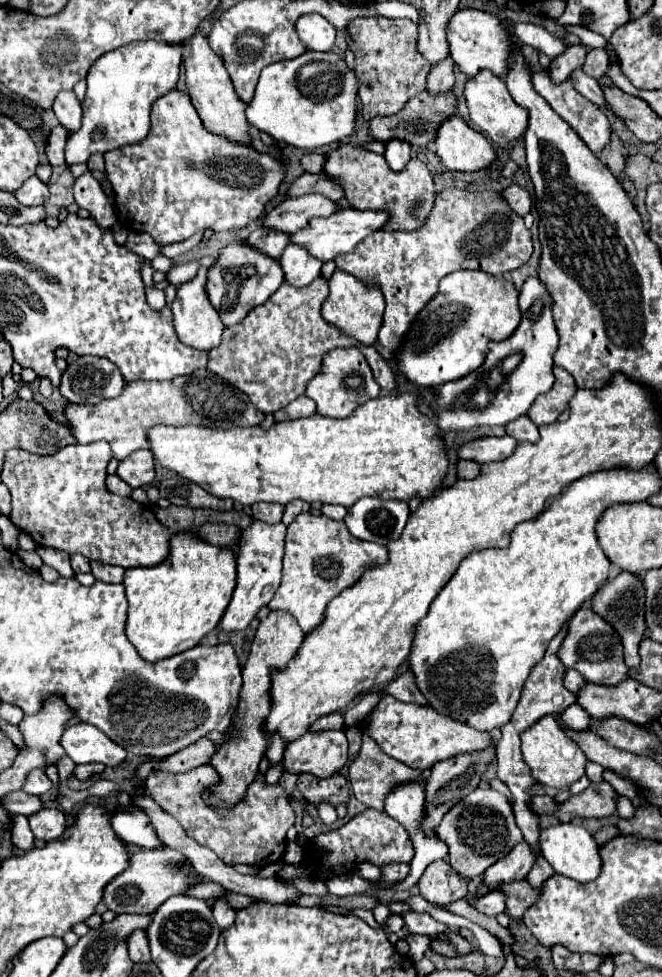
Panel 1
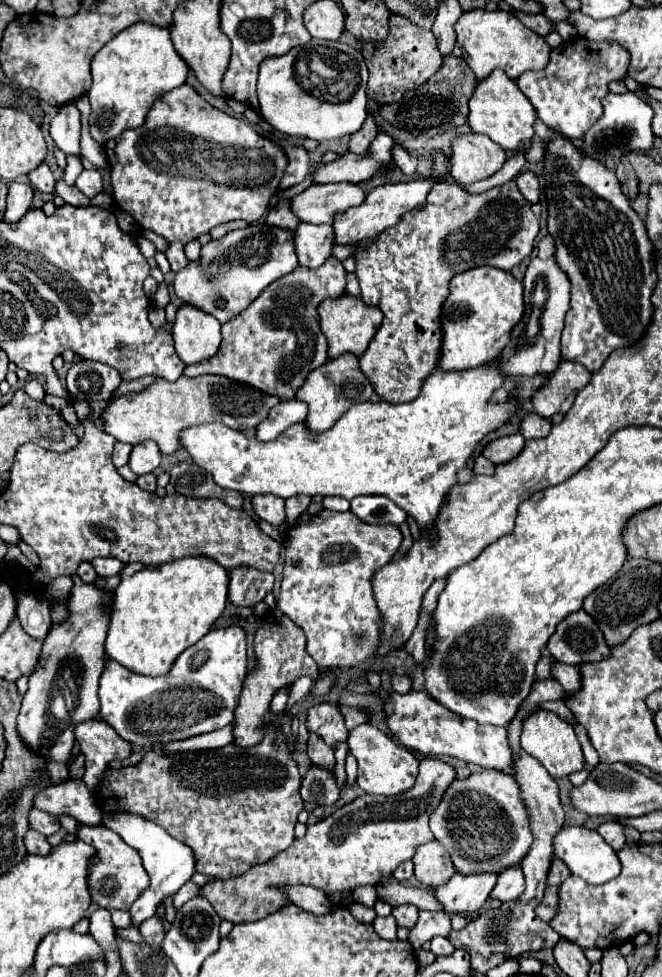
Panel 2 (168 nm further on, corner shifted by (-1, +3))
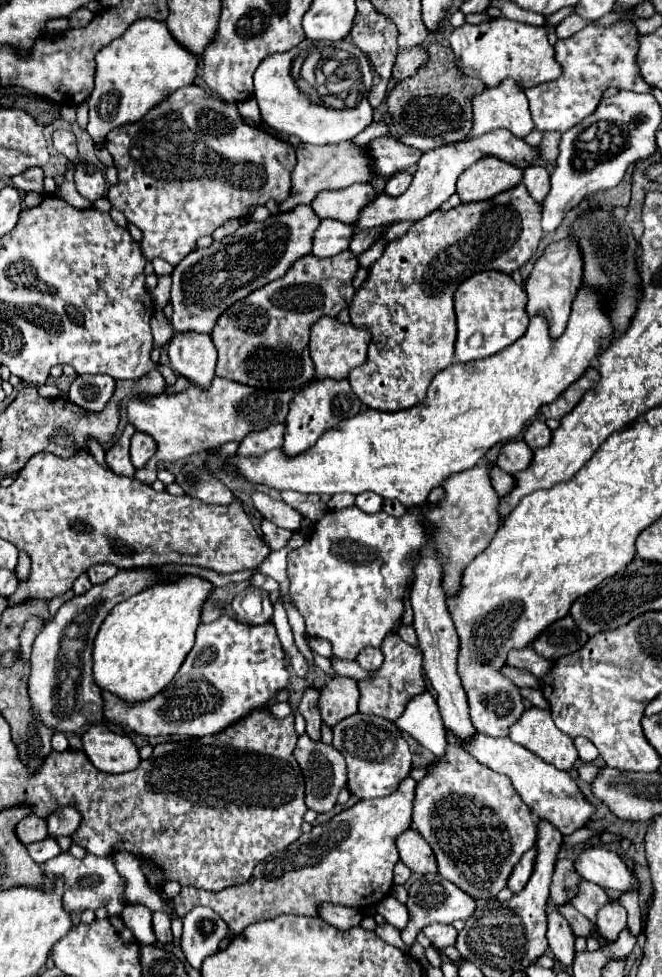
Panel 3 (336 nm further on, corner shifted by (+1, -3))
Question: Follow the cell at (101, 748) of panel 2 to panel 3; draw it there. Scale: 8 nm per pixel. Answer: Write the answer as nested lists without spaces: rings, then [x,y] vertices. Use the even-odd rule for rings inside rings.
[[[88,725],[82,733],[82,751],[98,771],[126,773],[140,763],[138,747],[128,735],[118,735],[106,725]]]

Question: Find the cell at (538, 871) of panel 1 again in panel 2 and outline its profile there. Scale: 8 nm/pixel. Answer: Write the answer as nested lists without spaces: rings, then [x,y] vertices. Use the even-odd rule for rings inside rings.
[[[554,859],[552,867],[550,867],[550,873],[548,873],[548,885],[556,885],[558,887],[568,877],[570,877],[570,869],[566,867],[566,863],[560,861],[560,859]]]

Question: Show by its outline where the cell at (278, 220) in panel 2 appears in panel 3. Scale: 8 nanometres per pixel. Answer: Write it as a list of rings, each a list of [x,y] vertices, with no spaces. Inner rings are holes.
[[[342,141],[336,145],[324,145],[324,147],[316,147],[316,145],[306,145],[300,143],[296,149],[296,157],[298,163],[292,171],[292,191],[288,195],[288,199],[284,199],[278,207],[280,213],[288,213],[298,205],[306,205],[310,203],[318,191],[324,189],[342,189],[354,183],[366,183],[370,181],[370,159],[366,159],[368,155],[364,153],[366,149],[362,147],[354,147],[350,141]]]

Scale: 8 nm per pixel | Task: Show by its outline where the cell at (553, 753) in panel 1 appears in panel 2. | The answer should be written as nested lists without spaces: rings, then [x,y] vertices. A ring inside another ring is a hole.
[[[538,709],[522,721],[520,745],[528,755],[538,759],[554,779],[556,777],[566,777],[574,771],[584,769],[584,755],[582,755],[582,749],[580,749],[580,743],[576,739],[574,729],[552,711]]]

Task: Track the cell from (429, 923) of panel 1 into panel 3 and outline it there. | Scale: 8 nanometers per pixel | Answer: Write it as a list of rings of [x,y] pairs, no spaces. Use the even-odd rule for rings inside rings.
[[[434,923],[434,925],[428,925],[426,929],[422,929],[422,933],[432,941],[432,945],[436,949],[442,949],[442,947],[448,947],[448,945],[454,945],[456,941],[456,929],[452,925],[444,925],[444,923]]]

